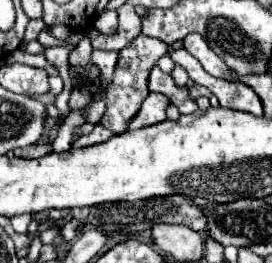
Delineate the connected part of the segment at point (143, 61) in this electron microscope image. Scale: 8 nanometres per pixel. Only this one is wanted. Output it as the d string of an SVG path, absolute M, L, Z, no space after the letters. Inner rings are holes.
M138 36L132 44L128 44L124 50L120 50L120 58L116 64L114 80L108 86L108 96L106 96L106 112L100 118L98 124L108 128L112 134L122 134L126 132L130 120L138 114L144 96L148 96L148 74L156 66L158 58L168 52L168 44L160 42L158 38L150 36ZM108 122L120 122L120 124L108 124Z

